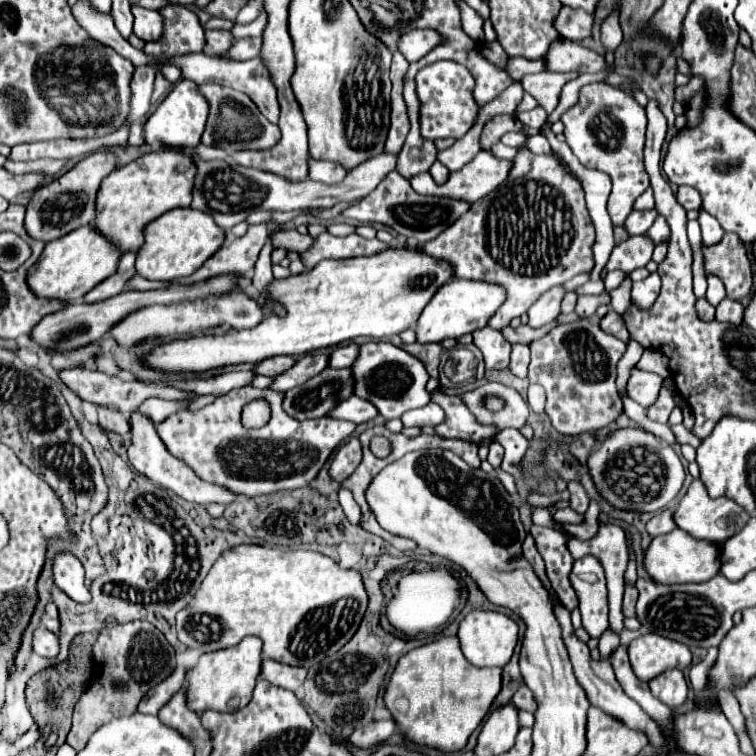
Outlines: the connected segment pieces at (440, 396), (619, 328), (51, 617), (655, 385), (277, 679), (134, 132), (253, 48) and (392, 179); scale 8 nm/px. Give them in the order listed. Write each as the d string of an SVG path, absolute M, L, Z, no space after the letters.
M440 388L432 392L432 402L444 408L446 418L444 422L434 429L438 436L444 439L468 440L468 442L480 442L482 438L488 438L496 434L494 428L482 426L476 422L476 418L470 414L470 410L460 402L458 396L444 394Z
M610 310L610 312L600 320L600 328L602 328L604 332L608 332L608 334L614 334L616 338L620 338L620 340L626 342L626 344L628 344L628 340L630 340L630 334L628 334L628 330L626 330L626 326L624 326L624 320L622 320L614 310Z
M50 602L50 604L46 606L46 612L44 612L44 616L42 616L42 626L48 628L50 632L54 632L54 634L56 634L56 630L60 628L60 616L58 616L58 608L56 608L54 602Z
M632 370L632 376L628 380L628 394L632 400L636 400L640 406L650 406L660 392L662 378L658 374L642 372L642 370Z
M264 658L260 678L264 678L266 682L272 682L274 686L296 692L306 678L306 668L294 668L294 666L286 666L286 664L280 664L276 660Z
M134 122L130 126L130 134L128 134L128 146L140 146L144 144L142 140L142 122Z
M242 38L242 40L236 40L234 46L224 56L236 58L236 60L250 60L260 56L260 46L262 46L262 38Z
M390 172L386 180L382 180L368 196L364 196L356 206L342 212L348 220L358 222L380 222L384 226L394 228L398 234L406 236L408 240L416 240L414 244L424 244L434 240L442 230L452 226L464 212L468 212L470 204L458 198L436 198L436 196L422 196L416 194L406 178L400 178L400 174Z

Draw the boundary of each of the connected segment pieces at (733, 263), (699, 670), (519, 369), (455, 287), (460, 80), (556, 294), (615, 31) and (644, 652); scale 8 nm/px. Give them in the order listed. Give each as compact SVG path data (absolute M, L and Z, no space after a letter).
M724 234L716 246L702 244L704 272L706 276L718 276L726 286L726 296L732 300L742 300L750 294L754 284L752 262L748 250L736 234Z
M711 647L708 649L707 655L703 662L692 665L689 672L689 680L692 686L692 689L695 692L698 692L703 689L708 672L710 668L713 666L716 658L718 656L718 648Z
M512 344L512 356L510 356L510 370L518 378L526 378L530 364L530 348L526 344Z
M452 278L452 282L446 282L436 292L436 296L432 296L432 302L428 302L420 318L416 320L416 326L414 326L416 340L420 344L442 342L446 338L460 338L468 332L474 332L476 328L484 328L488 318L498 310L502 302L504 302L504 288L498 284Z
M436 62L422 68L416 74L416 92L422 102L420 108L420 132L424 138L454 138L460 140L474 126L480 106L474 96L474 78L456 62Z
M556 286L548 292L544 292L528 310L528 324L532 328L540 328L548 322L552 322L558 314L560 314L560 300L564 296L564 290L562 286Z
M614 8L600 26L600 40L606 50L606 56L612 56L616 48L622 44L622 30L618 22L618 8Z
M644 634L632 640L628 646L628 656L634 674L644 682L670 668L684 670L692 664L692 652L688 650L688 646L675 640L660 638L658 634Z

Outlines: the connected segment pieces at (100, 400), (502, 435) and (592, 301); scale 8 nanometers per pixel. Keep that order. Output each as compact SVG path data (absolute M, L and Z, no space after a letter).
M82 366L70 368L70 370L62 370L60 378L64 380L64 384L74 390L82 400L92 402L96 406L112 406L114 410L120 410L120 414L128 416L132 414L132 410L136 410L142 400L150 398L150 396L158 396L164 400L184 400L184 398L196 398L196 392L184 392L178 388L158 388L154 384L142 384L142 382L124 382L118 376L108 376L104 372L94 372L94 370L86 370Z
M504 428L496 436L488 438L488 442L500 442L504 446L506 454L504 454L502 470L508 472L508 474L516 474L518 472L518 464L522 460L522 454L528 448L528 440L516 428Z
M608 292L602 294L602 296L580 296L580 302L576 304L576 314L578 314L580 318L588 318L590 314L596 312L596 308L598 308L600 304L608 304L608 302L610 302Z

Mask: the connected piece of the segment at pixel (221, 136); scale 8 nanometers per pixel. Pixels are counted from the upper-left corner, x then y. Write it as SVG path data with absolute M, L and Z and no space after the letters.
M200 84L198 92L206 98L210 108L206 130L202 134L204 146L214 146L222 150L266 150L280 140L278 126L268 122L260 114L258 106L252 102L252 98L248 98L248 94L216 84Z

